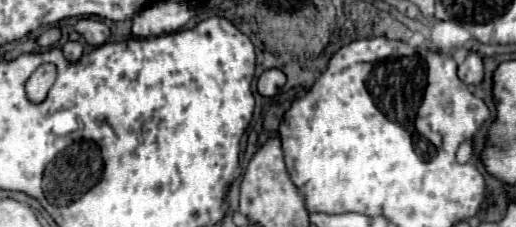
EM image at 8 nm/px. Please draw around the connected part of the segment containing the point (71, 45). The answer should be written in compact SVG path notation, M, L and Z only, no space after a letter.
M70 40L70 42L66 42L66 44L64 44L62 52L64 52L64 56L66 56L68 60L76 62L76 60L82 56L82 44L80 44L80 42L74 42L74 40Z

